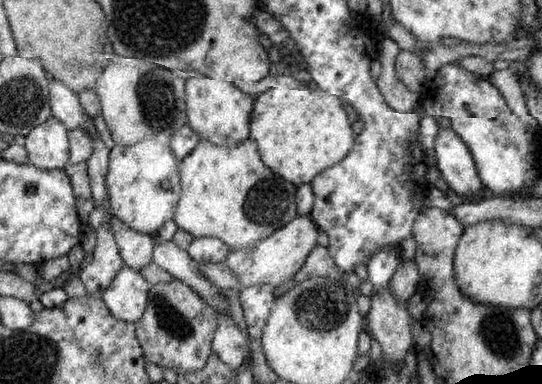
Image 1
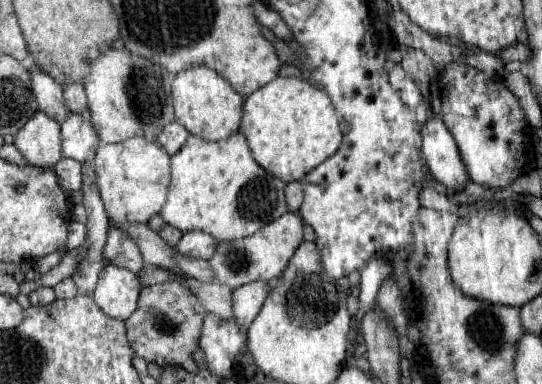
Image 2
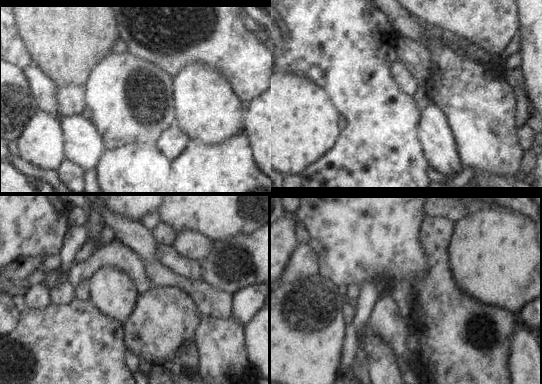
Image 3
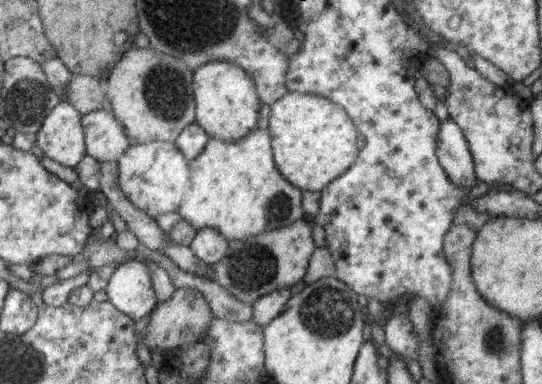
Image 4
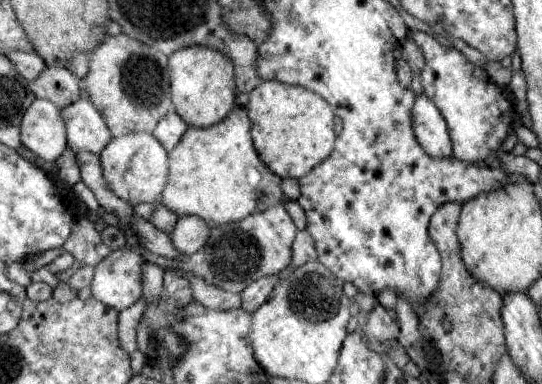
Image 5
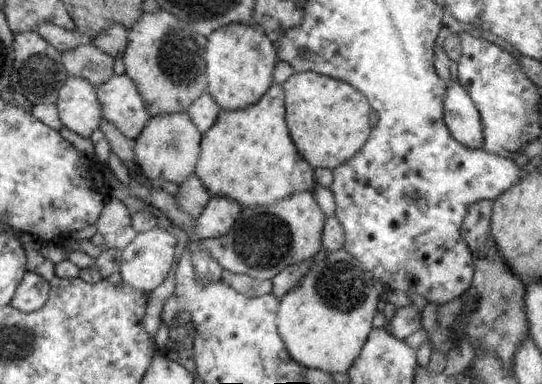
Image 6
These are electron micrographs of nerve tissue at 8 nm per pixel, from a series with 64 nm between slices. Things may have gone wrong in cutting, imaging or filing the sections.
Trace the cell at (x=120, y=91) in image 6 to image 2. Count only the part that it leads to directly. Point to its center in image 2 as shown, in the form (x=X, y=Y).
(x=80, y=141)

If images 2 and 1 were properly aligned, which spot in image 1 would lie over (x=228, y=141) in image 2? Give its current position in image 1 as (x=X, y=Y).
(x=238, y=142)

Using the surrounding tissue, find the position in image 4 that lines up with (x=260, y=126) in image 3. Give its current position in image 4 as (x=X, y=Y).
(x=280, y=130)

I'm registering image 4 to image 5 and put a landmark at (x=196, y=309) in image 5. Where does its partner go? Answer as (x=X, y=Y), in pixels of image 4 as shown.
(x=210, y=318)

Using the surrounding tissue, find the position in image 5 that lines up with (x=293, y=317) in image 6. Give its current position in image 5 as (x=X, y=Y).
(x=266, y=329)

